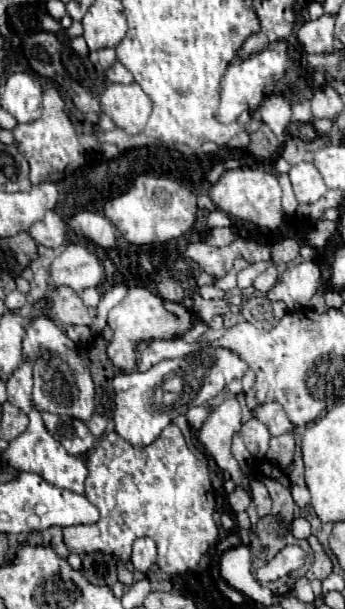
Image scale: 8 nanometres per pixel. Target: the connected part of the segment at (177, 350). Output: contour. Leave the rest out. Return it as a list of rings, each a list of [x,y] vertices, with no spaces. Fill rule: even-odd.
[[[168,339],[168,341],[152,341],[140,357],[138,369],[140,371],[148,371],[150,367],[154,367],[156,363],[164,361],[164,359],[174,359],[174,357],[184,357],[190,351],[198,351],[200,347],[204,347],[206,343],[186,343],[184,339]]]

